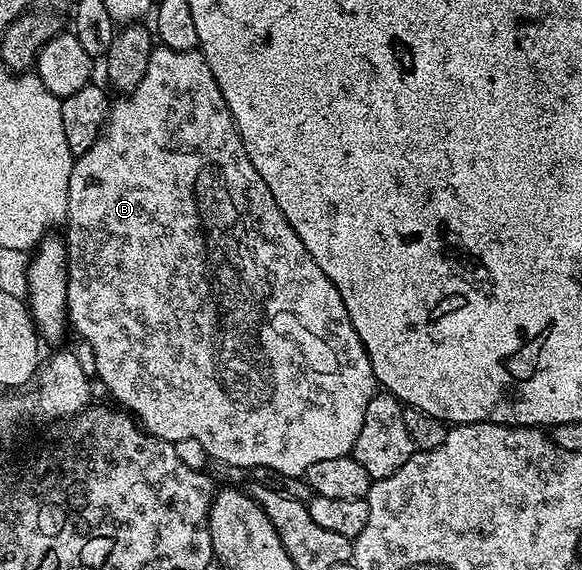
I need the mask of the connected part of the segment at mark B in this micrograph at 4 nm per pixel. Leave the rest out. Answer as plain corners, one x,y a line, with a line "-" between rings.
162,47
152,48
149,67
145,67
145,79
137,83
133,92
120,96
110,102
107,111
107,121
103,125
103,132
85,151
85,155
74,158
72,171
69,175
69,199
67,200
67,220
65,222
65,240
67,242
67,319
72,330
75,329
83,336
85,344
91,348
91,357
95,360
95,369
99,372
99,377
103,380
103,385
120,401
126,412
134,415
140,426
155,437
160,437
162,441
180,443
179,441
196,441
209,456
215,461
224,461
227,465
236,465
239,469
252,471
257,467
271,467
279,471
282,475
291,477
303,477
313,463
321,463
321,459
337,459
346,457
352,452
357,443
357,435
361,431
361,423
365,423
365,407
369,407
369,399
377,392
377,382
373,375
373,363
369,363
369,355
349,319
349,311
345,311
345,303
333,287
329,275
317,267
313,255
305,251
305,243
289,227
285,215
281,215
281,207
277,207
277,199
273,199
273,191
265,187
265,179
257,175
257,167
249,163
249,155
245,151
245,143
241,143
241,135
233,123
233,115
225,103
225,95
221,95
221,87
217,87
217,79
213,79
213,71
209,71
209,63
203,58
203,54
198,51
173,51

